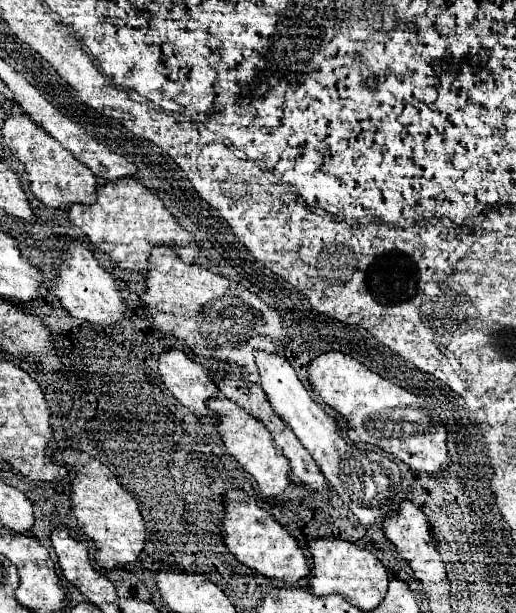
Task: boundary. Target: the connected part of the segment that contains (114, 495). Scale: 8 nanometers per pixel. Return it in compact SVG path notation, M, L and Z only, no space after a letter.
M58 449L52 455L52 459L60 465L72 467L74 475L80 475L84 471L88 475L88 481L86 481L86 475L72 477L74 481L72 481L72 491L70 491L70 507L78 521L78 533L84 539L96 541L94 543L98 551L96 563L102 569L116 569L116 567L124 567L126 563L136 561L136 557L140 555L146 543L146 525L134 497L130 497L130 493L108 471L108 467L104 467L96 457L86 457L82 461L82 451Z

